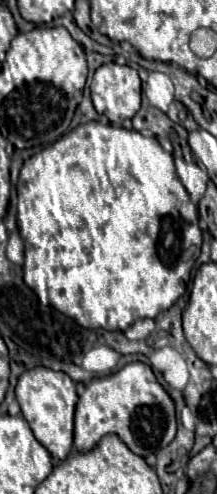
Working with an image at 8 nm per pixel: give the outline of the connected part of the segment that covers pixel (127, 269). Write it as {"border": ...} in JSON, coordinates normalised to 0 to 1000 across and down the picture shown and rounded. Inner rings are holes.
{"border":[[[456,247],[364,251],[346,263],[272,279],[244,296],[171,308],[134,324],[115,324],[78,368],[78,457],[115,496],[106,567],[115,575],[189,603],[189,611],[244,619],[281,636],[336,644],[364,660],[438,668],[475,664],[502,672],[558,668],[576,672],[613,652],[659,644],[724,644],[770,632],[853,591],[880,567],[880,547],[926,506],[926,462],[917,462],[917,425],[908,413],[880,409],[862,385],[816,360],[797,316],[770,312],[724,279],[659,275],[631,263],[576,263],[539,255],[475,255]]]}

